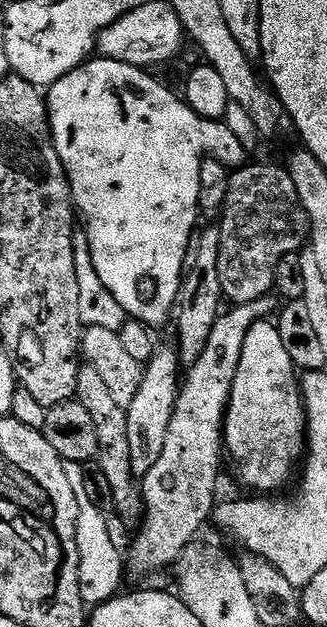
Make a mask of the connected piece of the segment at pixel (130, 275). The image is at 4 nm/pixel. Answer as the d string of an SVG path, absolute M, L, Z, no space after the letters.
M94 57L78 70L63 76L56 84L48 87L47 109L49 112L49 130L53 134L53 146L57 149L59 160L69 178L69 188L73 192L73 205L76 213L85 217L84 229L89 237L90 255L93 257L94 272L105 286L107 292L113 294L128 317L133 320L143 320L146 327L161 326L170 321L177 304L177 294L181 291L183 271L187 266L187 255L195 238L193 225L199 219L198 168L203 159L208 156L222 162L226 168L237 168L246 161L247 149L239 142L238 137L229 131L224 121L200 118L185 102L184 97L172 94L161 82L152 78L152 73L146 72L140 66L132 66L126 62L116 62L110 58Z

